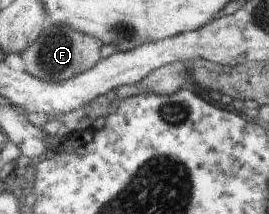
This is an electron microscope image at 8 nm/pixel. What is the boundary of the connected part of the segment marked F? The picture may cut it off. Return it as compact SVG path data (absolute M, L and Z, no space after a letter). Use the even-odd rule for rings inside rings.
M53 25L46 33L40 33L34 43L20 54L26 65L26 71L34 77L39 77L42 81L52 81L52 83L64 83L72 79L75 75L80 75L98 65L101 60L100 48L103 45L98 39L78 33L70 27L58 27Z

